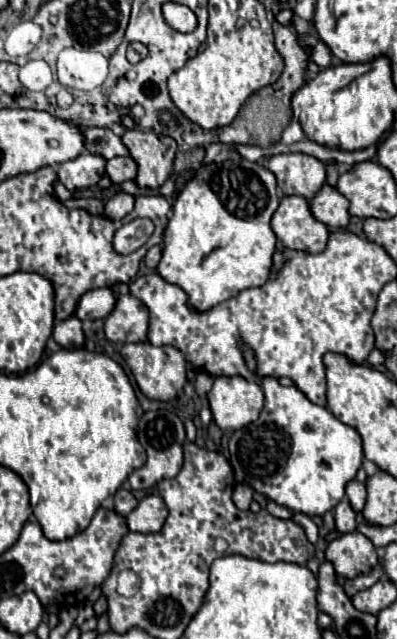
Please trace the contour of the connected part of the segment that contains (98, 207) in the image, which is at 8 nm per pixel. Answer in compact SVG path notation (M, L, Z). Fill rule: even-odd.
M73 198L64 201L64 205L68 208L85 209L94 216L102 215L104 212L104 202L96 198Z

